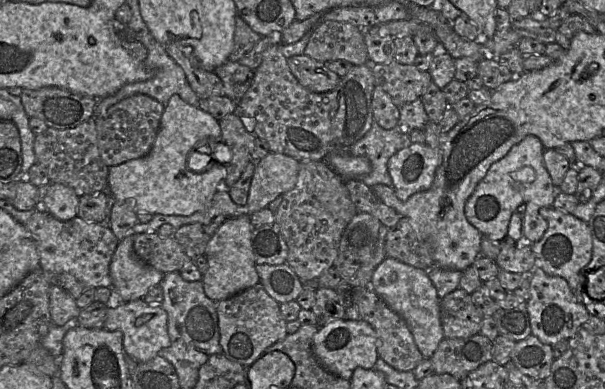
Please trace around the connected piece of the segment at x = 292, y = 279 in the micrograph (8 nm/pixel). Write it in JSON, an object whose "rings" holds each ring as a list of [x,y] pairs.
{"rings":[[[257,264],[260,283],[279,304],[296,301],[304,290],[301,279],[288,264]]]}

